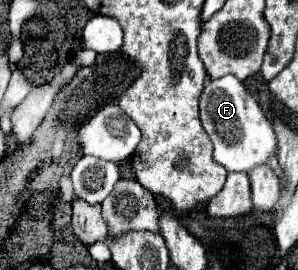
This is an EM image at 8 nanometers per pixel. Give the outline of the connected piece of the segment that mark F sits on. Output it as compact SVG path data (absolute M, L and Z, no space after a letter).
M225 75L221 79L209 79L201 93L199 109L203 129L213 141L213 161L229 173L251 173L257 165L267 165L273 153L277 153L279 145L271 121L237 77Z

